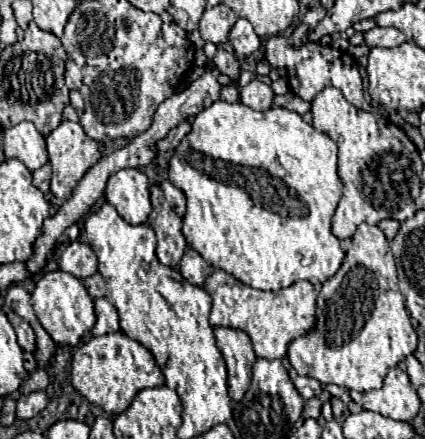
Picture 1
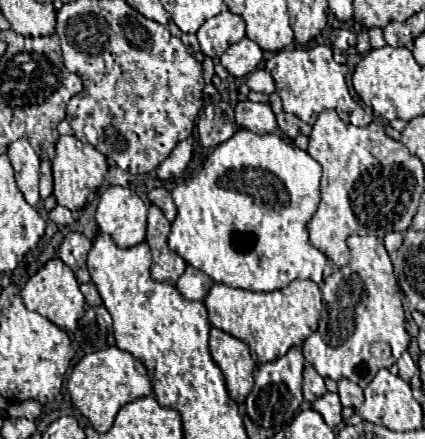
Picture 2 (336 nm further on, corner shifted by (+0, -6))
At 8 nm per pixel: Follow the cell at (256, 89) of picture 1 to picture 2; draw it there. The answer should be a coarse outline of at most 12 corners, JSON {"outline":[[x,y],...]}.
{"outline":[[236,103],[236,123],[262,135],[278,129],[268,103]]}

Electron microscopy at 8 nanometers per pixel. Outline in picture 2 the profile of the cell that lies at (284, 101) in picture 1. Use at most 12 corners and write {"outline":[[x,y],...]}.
{"outline":[[292,113],[276,115],[280,131],[290,139],[310,135],[312,127]]}

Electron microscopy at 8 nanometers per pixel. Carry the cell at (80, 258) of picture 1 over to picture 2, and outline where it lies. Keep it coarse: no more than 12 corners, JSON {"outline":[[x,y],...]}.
{"outline":[[68,233],[58,257],[74,271],[78,283],[88,283],[86,255],[92,241]]}

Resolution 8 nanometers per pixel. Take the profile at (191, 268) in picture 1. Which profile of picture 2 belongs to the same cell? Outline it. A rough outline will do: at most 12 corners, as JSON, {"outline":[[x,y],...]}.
{"outline":[[186,265],[176,287],[186,299],[202,301],[212,279]]}

